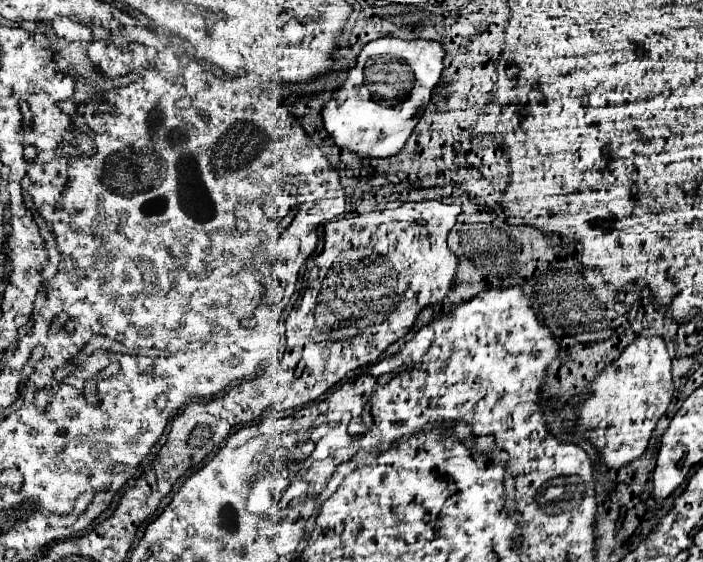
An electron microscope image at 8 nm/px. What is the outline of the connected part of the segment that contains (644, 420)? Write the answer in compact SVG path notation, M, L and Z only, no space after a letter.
M637 336L621 358L605 368L591 384L589 398L577 406L577 424L595 424L593 430L583 432L585 440L589 440L603 454L609 468L619 470L647 450L651 432L657 420L665 414L673 398L673 390L671 358L663 338Z

